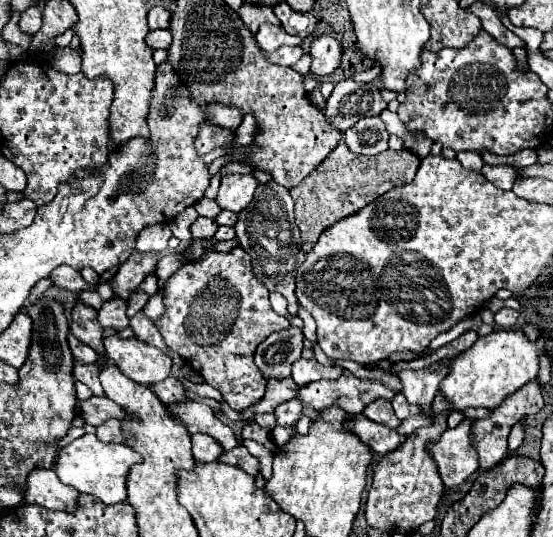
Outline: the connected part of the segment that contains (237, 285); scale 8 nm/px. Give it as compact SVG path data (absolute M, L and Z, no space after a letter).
M235 246L231 252L209 252L199 262L183 264L163 286L165 312L155 320L155 326L163 334L167 346L175 350L195 372L199 372L207 384L217 388L225 402L233 410L243 410L265 394L265 380L253 362L255 348L277 330L287 330L291 324L271 310L269 290L255 278L251 270L251 258L241 248Z

